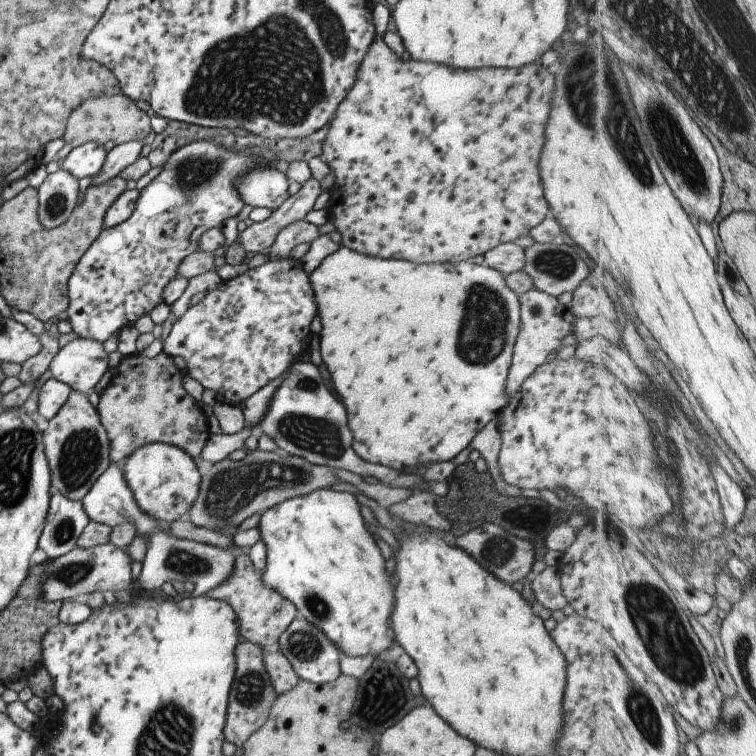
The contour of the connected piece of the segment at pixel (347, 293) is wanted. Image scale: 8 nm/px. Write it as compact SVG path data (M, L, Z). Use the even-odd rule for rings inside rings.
M339 246L333 254L325 256L315 270L309 274L313 298L319 310L321 334L319 334L319 352L321 360L333 380L333 388L347 410L353 450L355 454L373 464L383 464L395 470L413 470L419 464L433 464L441 460L452 460L463 448L467 448L471 438L489 421L497 417L498 412L506 405L505 379L512 357L512 348L519 330L518 294L509 290L503 275L488 266L473 263L472 260L443 262L443 264L411 264L403 260L381 260L365 254L357 254L349 248Z

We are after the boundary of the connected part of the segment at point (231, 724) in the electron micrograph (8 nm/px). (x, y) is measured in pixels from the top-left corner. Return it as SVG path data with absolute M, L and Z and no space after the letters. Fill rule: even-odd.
M239 642L233 650L235 656L235 670L233 682L228 694L225 722L223 726L223 738L231 742L237 751L243 742L261 728L267 720L271 704L276 698L275 689L271 686L268 671L263 666L263 648L252 642Z

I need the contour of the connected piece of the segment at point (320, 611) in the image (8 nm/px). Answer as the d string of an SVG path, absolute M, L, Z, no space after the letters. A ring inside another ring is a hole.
M324 488L284 500L261 513L256 528L266 550L263 584L289 600L303 620L321 630L340 654L359 658L375 656L377 660L381 651L393 644L394 639L387 637L393 586L385 576L385 562L379 548L363 528L357 502L351 494Z

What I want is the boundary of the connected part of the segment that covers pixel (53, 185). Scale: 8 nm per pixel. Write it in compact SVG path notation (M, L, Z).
M59 166L58 170L45 176L45 179L36 190L37 220L39 220L39 224L41 224L45 230L51 230L51 228L61 226L61 224L71 216L71 212L73 212L75 200L77 200L77 180L75 180L69 172L61 170Z

